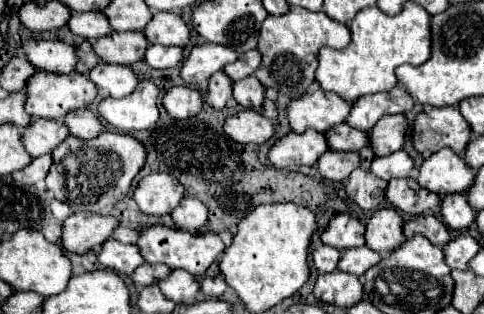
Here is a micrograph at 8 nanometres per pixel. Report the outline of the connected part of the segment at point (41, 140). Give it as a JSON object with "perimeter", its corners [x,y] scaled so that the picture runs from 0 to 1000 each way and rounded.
{"perimeter":[[[66,382],[45,420],[45,459],[66,503],[107,484],[140,433],[136,401],[116,382]]]}

